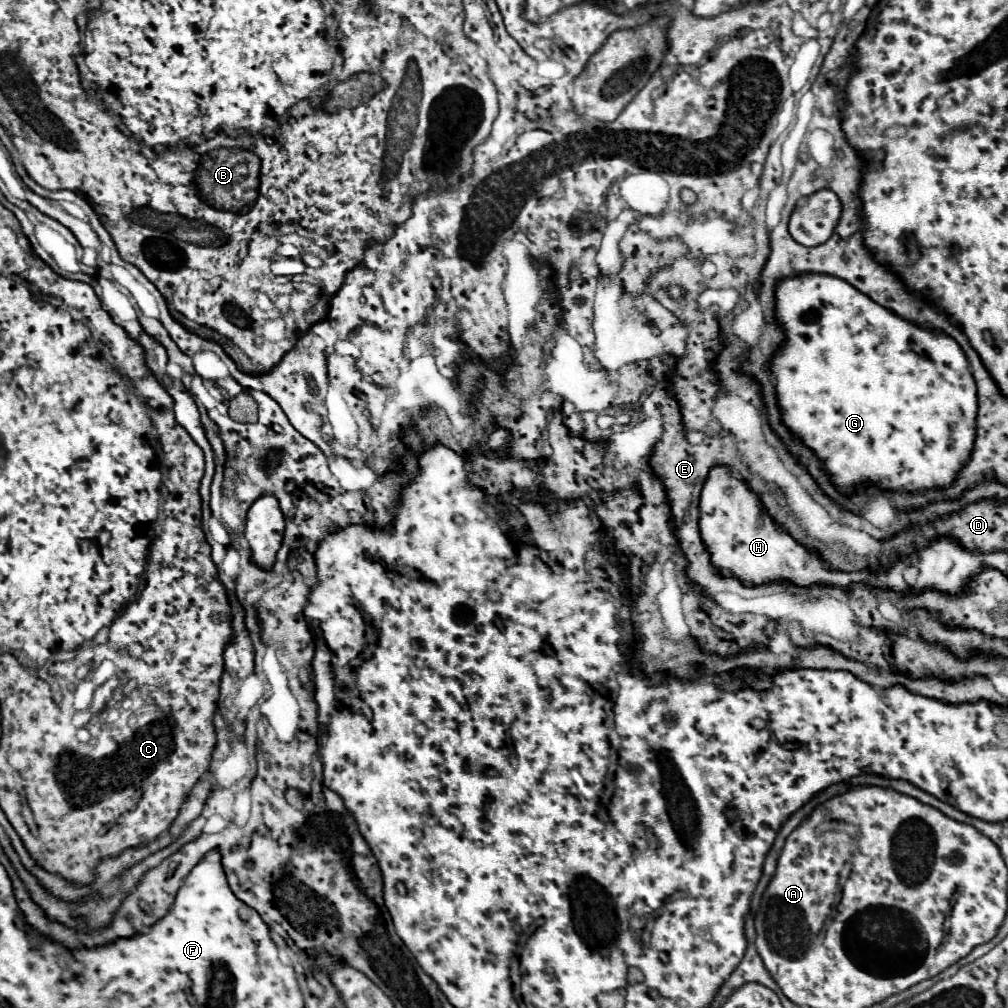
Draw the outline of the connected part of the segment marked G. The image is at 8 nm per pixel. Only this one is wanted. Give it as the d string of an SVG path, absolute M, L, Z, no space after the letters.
M803 274L803 278L791 278L791 282L783 282L783 286L779 286L775 298L777 298L777 318L787 330L787 342L783 344L783 350L779 350L773 358L773 374L777 376L777 396L783 420L791 428L791 432L795 432L825 462L825 470L831 474L833 484L845 494L861 490L861 486L867 482L873 482L883 490L907 490L907 492L949 486L955 480L959 466L967 462L967 450L971 450L971 442L975 442L975 414L977 414L975 380L969 372L969 362L961 346L949 334L911 324L909 320L897 316L895 312L879 306L863 292L855 290L851 284L839 278L831 278L827 274Z

